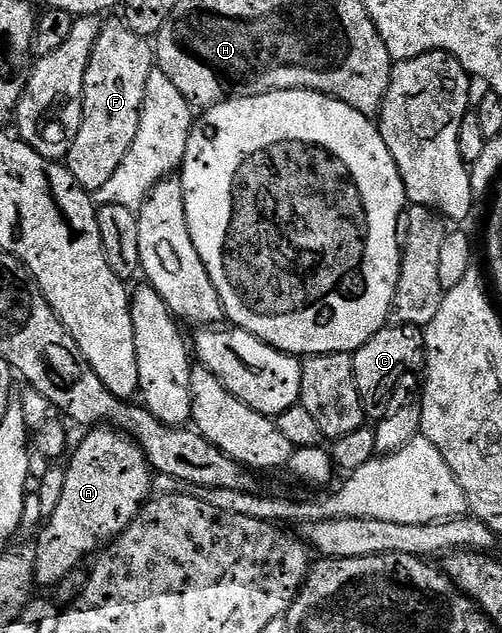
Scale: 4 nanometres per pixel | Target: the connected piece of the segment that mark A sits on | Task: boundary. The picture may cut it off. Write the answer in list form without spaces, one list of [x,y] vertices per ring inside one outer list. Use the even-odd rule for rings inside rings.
[[[93,429],[72,452],[73,460],[64,468],[63,497],[48,516],[41,536],[35,542],[37,559],[33,562],[36,582],[52,588],[81,563],[100,543],[112,544],[131,525],[150,498],[149,460],[128,434],[117,429]]]

